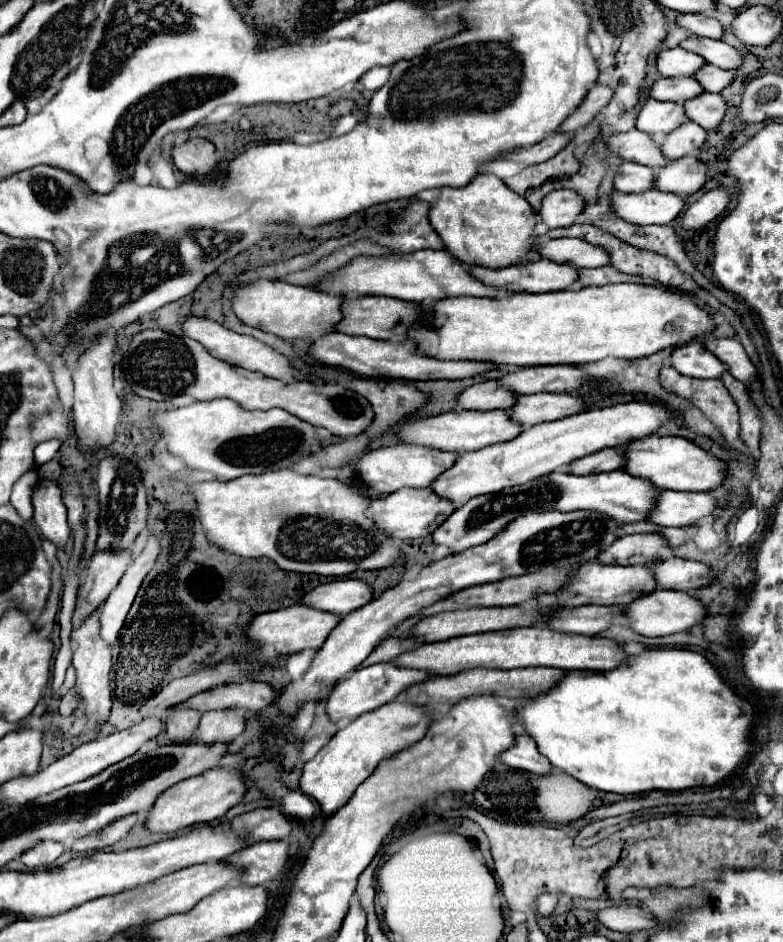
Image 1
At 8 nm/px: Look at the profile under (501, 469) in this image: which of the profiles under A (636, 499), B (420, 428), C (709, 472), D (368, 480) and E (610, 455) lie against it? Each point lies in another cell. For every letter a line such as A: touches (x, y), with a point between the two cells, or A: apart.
A: touches (516, 485)
B: touches (491, 444)
C: touches (637, 438)
D: touches (444, 471)
E: touches (593, 453)

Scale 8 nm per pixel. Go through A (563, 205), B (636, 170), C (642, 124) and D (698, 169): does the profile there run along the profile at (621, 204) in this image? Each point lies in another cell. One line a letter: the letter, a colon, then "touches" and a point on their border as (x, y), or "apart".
A: apart
B: touches (634, 193)
C: apart
D: touches (669, 192)

